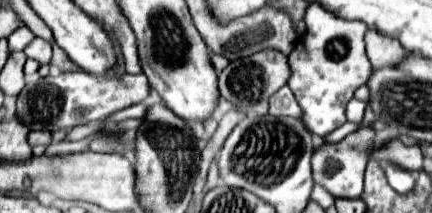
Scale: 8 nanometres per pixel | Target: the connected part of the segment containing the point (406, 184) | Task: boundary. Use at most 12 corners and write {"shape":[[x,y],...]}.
{"shape":[[385,166],[389,184],[401,194],[415,186],[415,174],[393,166]]}

